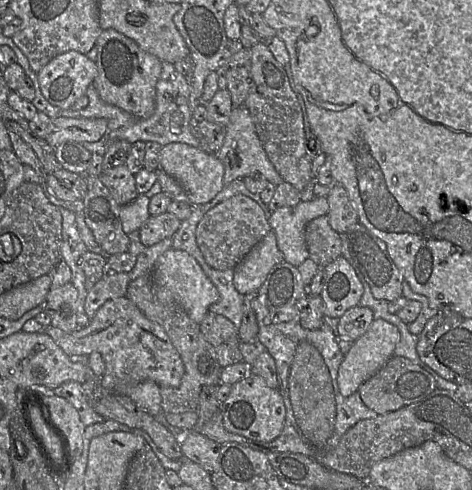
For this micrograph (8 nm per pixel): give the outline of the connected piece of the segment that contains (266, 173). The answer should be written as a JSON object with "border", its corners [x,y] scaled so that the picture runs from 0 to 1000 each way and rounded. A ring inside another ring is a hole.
{"border":[[[519,214],[494,218],[485,249],[479,255],[479,273],[468,302],[453,312],[475,337],[472,373],[485,376],[498,365],[515,365],[532,355],[553,355],[568,371],[587,380],[602,371],[570,327],[540,265],[540,255]]]}

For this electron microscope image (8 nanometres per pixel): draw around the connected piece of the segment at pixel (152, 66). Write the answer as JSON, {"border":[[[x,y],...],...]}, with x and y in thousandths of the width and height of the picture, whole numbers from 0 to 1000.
{"border":[[[242,59],[216,61],[203,84],[208,151],[195,173],[212,200],[290,241],[322,235],[331,208],[331,171],[343,145],[343,124],[294,98],[275,78]]]}

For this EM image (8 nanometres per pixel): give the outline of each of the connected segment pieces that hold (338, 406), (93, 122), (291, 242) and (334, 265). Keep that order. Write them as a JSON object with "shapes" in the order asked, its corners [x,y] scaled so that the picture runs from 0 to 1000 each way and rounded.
{"shapes":[[[[631,653],[549,665],[547,696],[578,729],[591,773],[589,798],[604,835],[614,814],[627,878],[672,920],[697,920],[714,910],[725,888],[763,857],[794,853],[801,845],[773,829],[761,800],[727,810],[714,788],[714,763],[729,733],[716,690],[686,657],[672,673],[653,673]]],[[[121,239],[108,243],[112,267],[95,288],[110,300],[136,290],[203,290],[227,263],[222,241],[144,241]]],[[[667,402],[659,410],[636,410],[625,420],[602,420],[574,435],[568,455],[585,480],[602,533],[631,545],[655,527],[646,463],[659,449],[693,439],[695,431],[693,404]]],[[[722,520],[686,547],[680,608],[686,643],[720,649],[737,631],[761,622],[769,584],[744,539]]]]}

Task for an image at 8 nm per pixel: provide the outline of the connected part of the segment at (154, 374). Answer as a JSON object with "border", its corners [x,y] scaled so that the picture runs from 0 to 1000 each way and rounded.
{"border":[[[267,604],[227,612],[174,671],[140,680],[100,667],[93,676],[146,729],[186,729],[195,718],[216,727],[222,759],[210,773],[214,798],[246,800],[246,792],[305,778],[377,790],[390,765],[383,729],[345,667],[316,653]]]}

